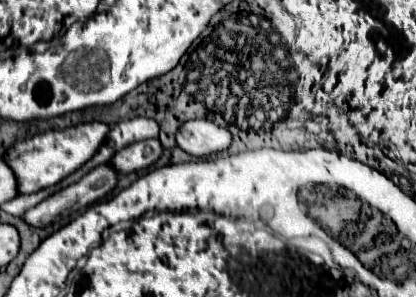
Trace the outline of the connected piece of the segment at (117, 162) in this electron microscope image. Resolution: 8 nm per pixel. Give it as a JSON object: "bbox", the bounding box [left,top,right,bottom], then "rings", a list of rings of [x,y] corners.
{"bbox":[110,139,162,175],"rings":[[[150,139],[150,141],[138,141],[134,145],[128,145],[126,149],[118,151],[110,163],[118,173],[124,175],[156,163],[160,155],[162,155],[162,143],[158,139]]]}

